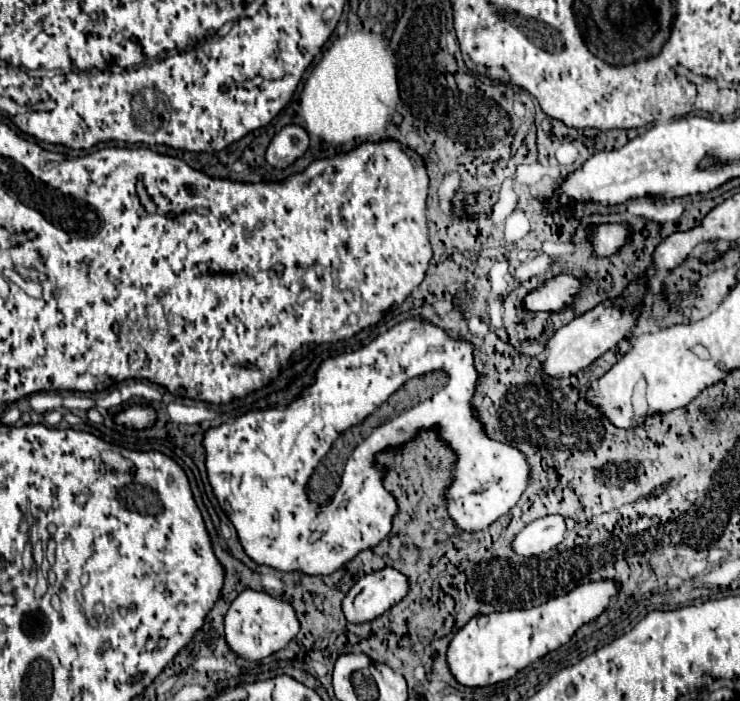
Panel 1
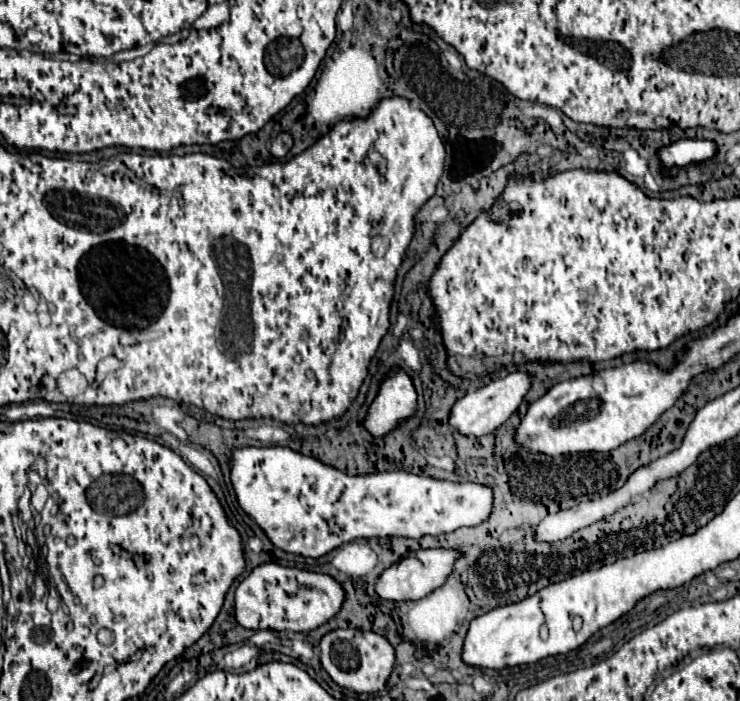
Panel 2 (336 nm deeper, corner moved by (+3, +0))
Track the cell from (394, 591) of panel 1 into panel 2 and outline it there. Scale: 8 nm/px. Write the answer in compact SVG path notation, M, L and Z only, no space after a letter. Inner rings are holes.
M430 548L430 550L412 552L382 572L382 576L376 582L376 594L384 600L394 600L394 602L422 600L424 596L428 596L432 590L440 588L446 582L458 558L462 558L462 552L454 548Z

